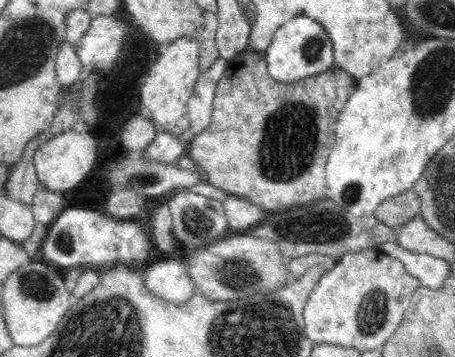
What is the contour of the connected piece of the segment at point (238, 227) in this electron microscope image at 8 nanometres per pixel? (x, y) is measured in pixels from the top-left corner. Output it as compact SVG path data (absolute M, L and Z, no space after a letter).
M229 194L222 203L231 233L248 233L268 216L260 206L232 194Z

